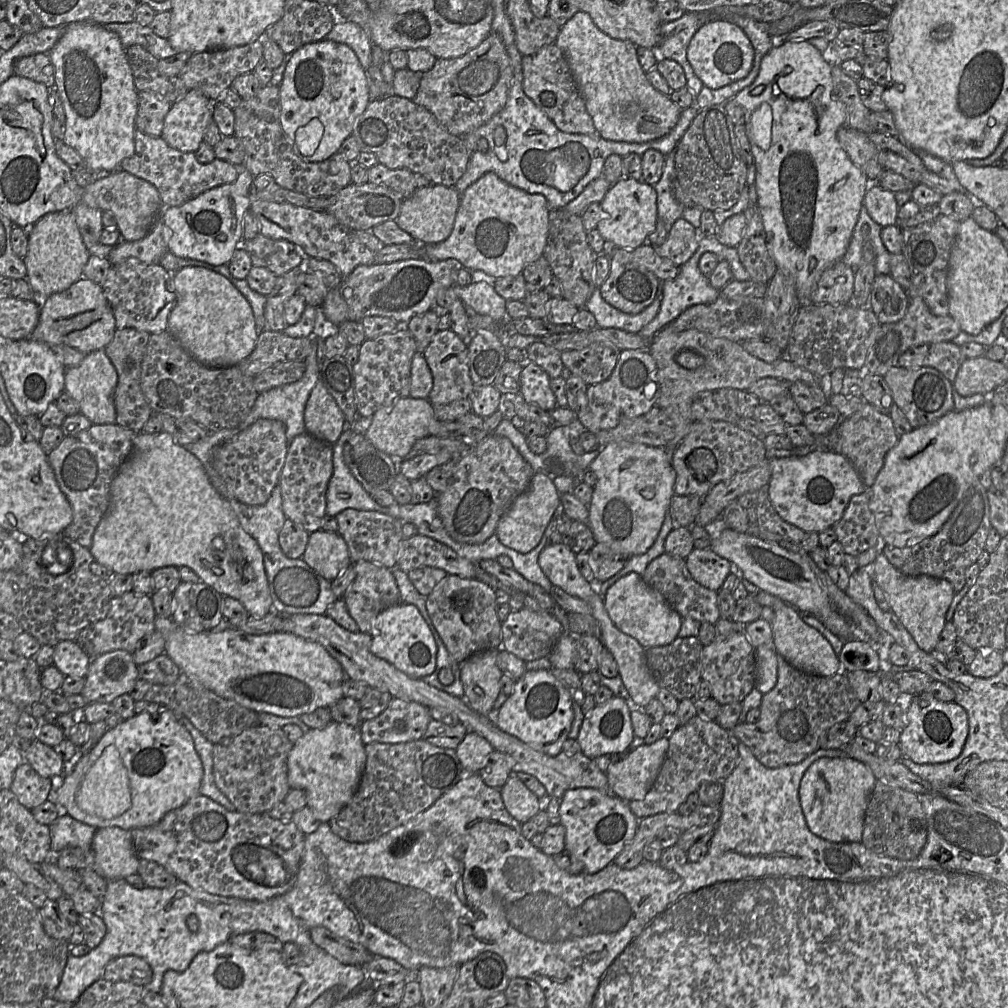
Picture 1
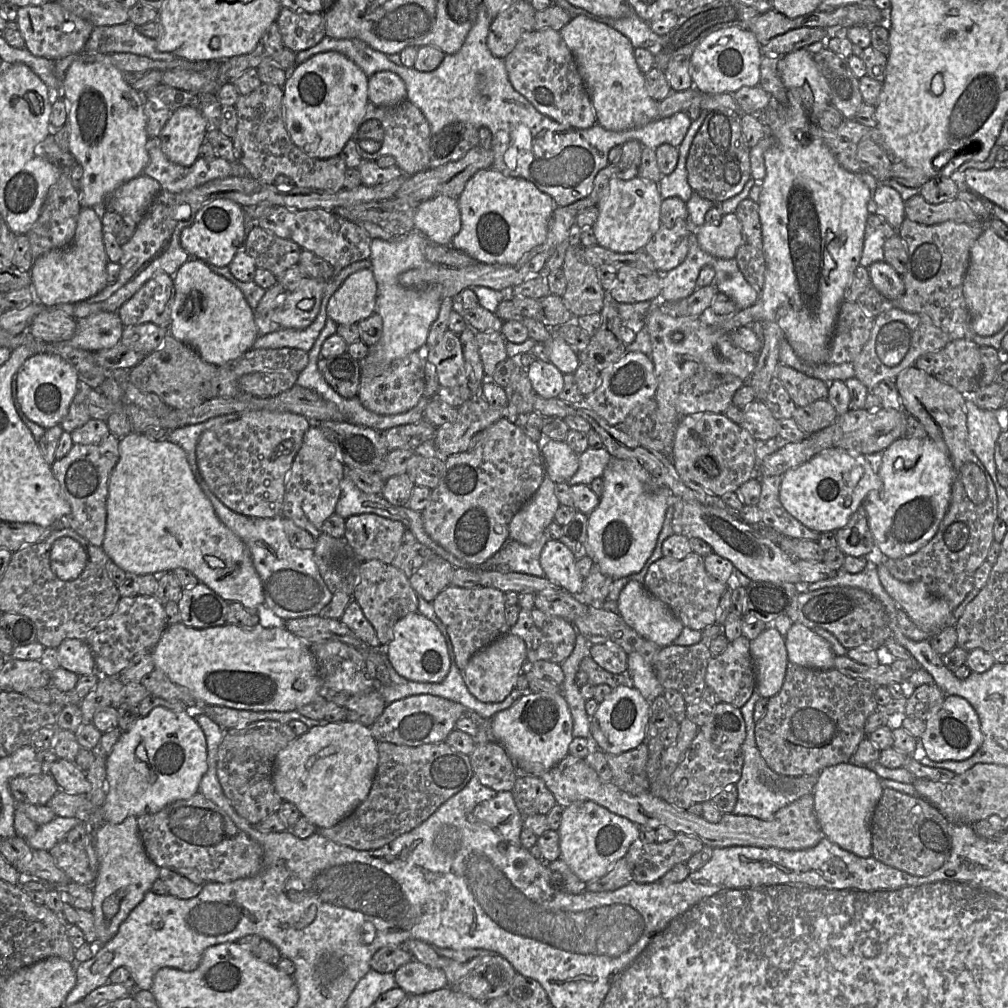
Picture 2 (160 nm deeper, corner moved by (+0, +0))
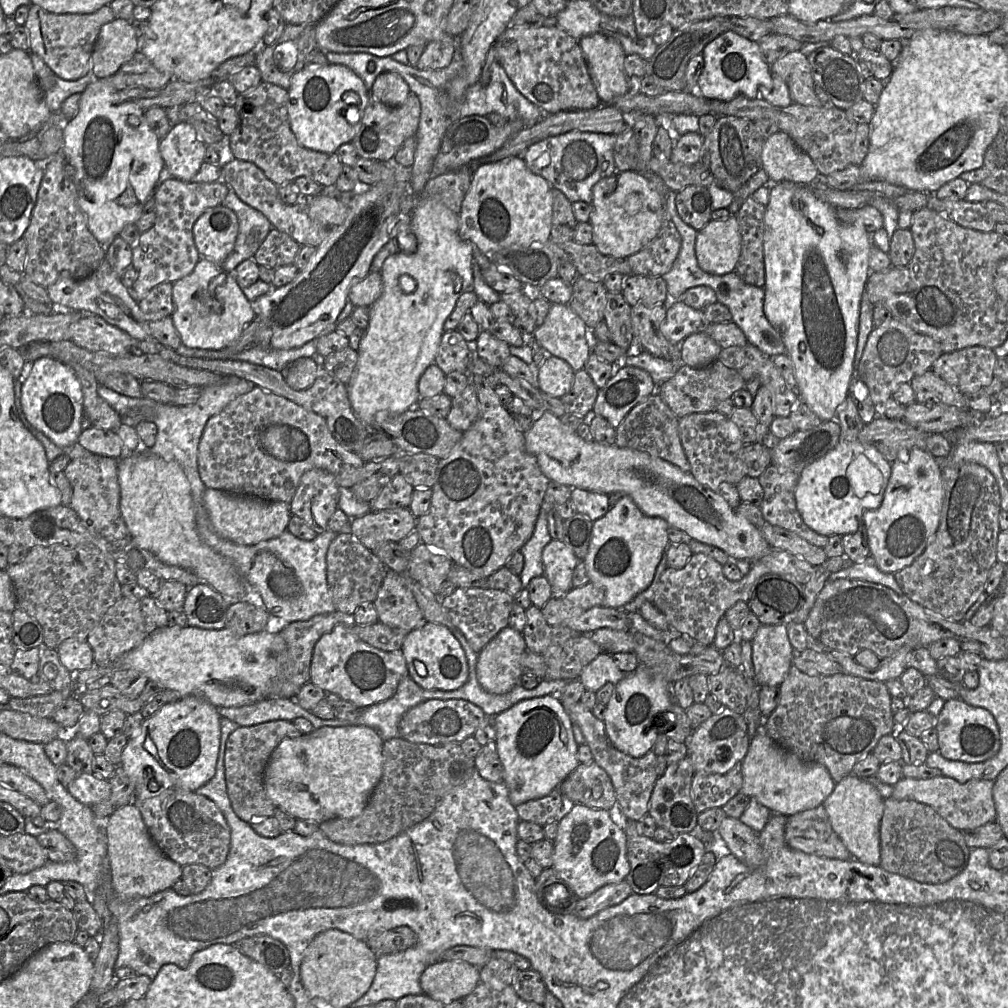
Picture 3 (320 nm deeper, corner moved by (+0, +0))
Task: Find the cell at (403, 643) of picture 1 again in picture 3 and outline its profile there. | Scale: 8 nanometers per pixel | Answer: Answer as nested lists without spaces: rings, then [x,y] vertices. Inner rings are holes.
[[[423,622],[409,631],[402,643],[401,651],[406,661],[408,676],[427,690],[451,691],[462,687],[468,680],[469,667],[465,651],[451,630],[444,625]],[[415,662],[422,662],[427,668],[427,675],[421,676],[415,668]]]

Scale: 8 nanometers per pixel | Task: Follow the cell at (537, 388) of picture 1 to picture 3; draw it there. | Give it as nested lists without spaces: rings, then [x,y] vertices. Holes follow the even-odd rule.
[[[551,356],[537,369],[538,388],[552,397],[561,398],[572,388],[575,371],[563,359]]]

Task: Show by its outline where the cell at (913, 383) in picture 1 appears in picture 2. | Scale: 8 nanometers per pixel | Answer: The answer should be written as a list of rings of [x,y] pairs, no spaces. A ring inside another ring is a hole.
[[[915,366],[901,371],[895,385],[903,410],[922,423],[928,437],[945,442],[953,467],[953,484],[950,504],[936,535],[914,554],[883,563],[902,582],[923,582],[932,595],[946,601],[954,611],[973,590],[975,572],[986,561],[994,541],[994,523],[998,518],[996,489],[970,448],[964,395]]]

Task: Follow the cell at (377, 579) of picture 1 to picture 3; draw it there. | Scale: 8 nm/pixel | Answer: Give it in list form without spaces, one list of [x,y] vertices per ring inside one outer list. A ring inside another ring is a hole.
[[[388,570],[373,602],[378,622],[411,631],[424,622],[417,601],[401,573]]]

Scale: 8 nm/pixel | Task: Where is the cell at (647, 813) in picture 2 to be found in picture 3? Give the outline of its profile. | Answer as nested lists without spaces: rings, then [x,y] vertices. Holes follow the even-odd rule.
[[[822,805],[789,816],[785,826],[785,841],[792,849],[807,854],[838,860],[852,858],[833,830]]]

